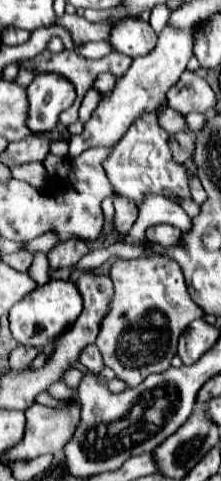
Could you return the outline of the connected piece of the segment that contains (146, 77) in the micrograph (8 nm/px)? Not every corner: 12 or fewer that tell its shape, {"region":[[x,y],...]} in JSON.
{"region":[[165,25],[71,137],[69,157],[115,145],[193,57],[197,25]]}

